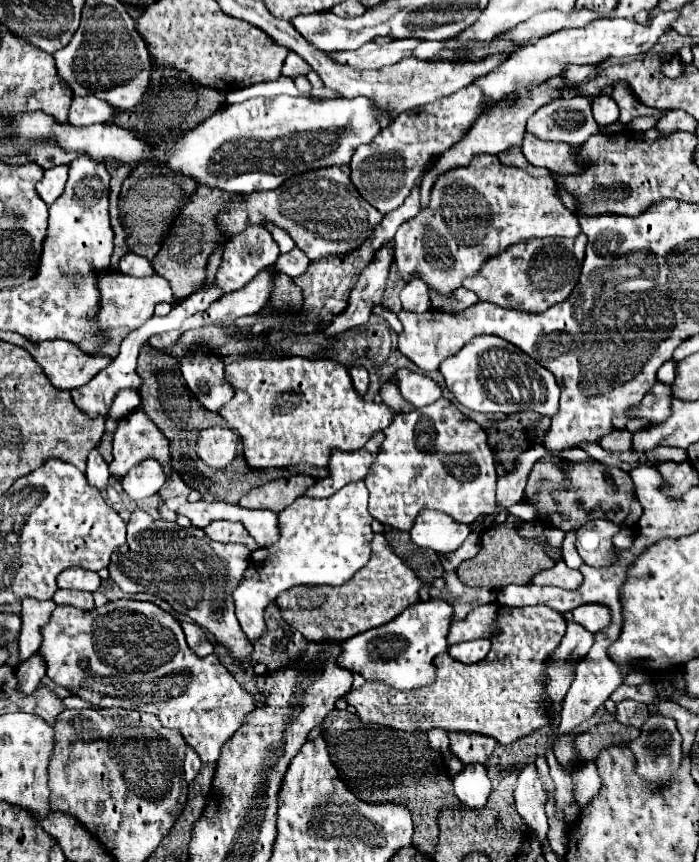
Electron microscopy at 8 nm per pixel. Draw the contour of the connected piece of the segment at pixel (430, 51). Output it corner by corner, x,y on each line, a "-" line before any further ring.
421,42
421,44
415,48
413,56
421,58
421,60
429,60
431,56
439,54
441,50
443,50
443,42

